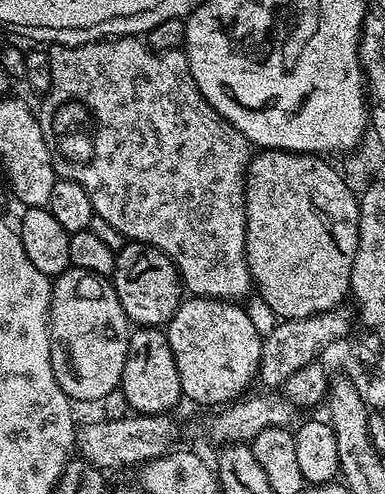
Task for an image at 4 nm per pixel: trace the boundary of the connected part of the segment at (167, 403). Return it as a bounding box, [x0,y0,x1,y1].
[121,326,181,416]

